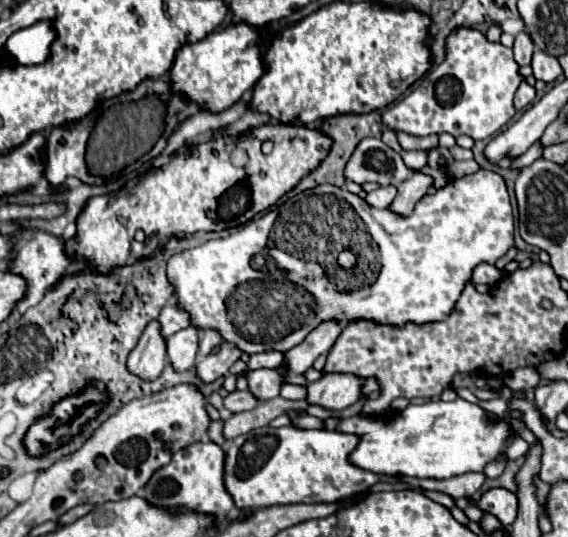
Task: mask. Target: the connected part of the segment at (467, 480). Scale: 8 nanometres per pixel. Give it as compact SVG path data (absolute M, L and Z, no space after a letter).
M462 473L450 479L416 479L416 477L398 477L402 483L410 487L426 489L426 491L442 491L454 499L458 497L472 497L480 485L484 483L484 473Z

